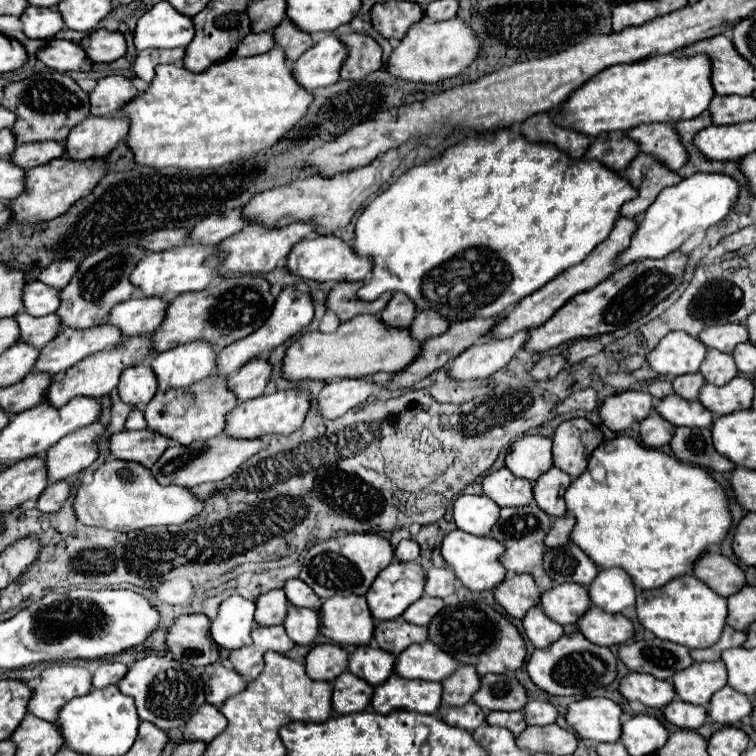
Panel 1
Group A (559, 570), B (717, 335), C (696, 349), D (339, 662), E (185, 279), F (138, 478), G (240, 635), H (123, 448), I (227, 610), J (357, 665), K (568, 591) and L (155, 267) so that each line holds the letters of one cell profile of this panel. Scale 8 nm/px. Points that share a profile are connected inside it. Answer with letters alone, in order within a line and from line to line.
A
B
C
D
E L
F
G I
H
J
K

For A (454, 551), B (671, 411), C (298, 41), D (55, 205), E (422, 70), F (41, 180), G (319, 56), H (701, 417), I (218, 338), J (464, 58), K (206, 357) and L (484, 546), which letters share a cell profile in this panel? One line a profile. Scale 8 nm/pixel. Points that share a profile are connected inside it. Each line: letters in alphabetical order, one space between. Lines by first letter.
A L
B H
C
D F
E J
G
I
K

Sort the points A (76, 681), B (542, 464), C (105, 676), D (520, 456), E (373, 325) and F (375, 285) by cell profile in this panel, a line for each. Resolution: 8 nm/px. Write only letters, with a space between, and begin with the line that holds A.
A
B D
C
E
F

